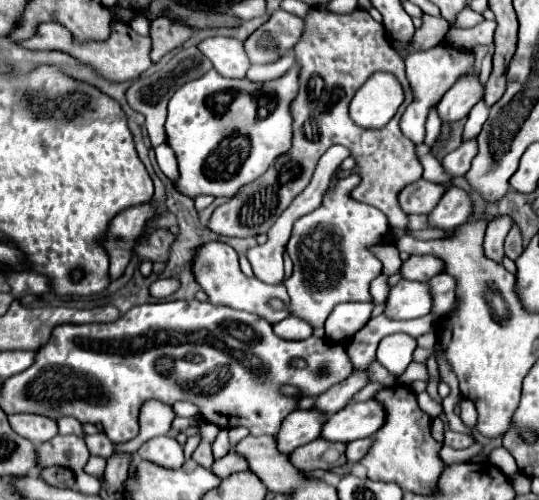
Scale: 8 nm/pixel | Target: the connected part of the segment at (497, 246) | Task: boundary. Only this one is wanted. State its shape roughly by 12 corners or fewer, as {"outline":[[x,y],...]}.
{"outline":[[510,217],[490,221],[484,237],[484,253],[502,261],[504,237]]}

